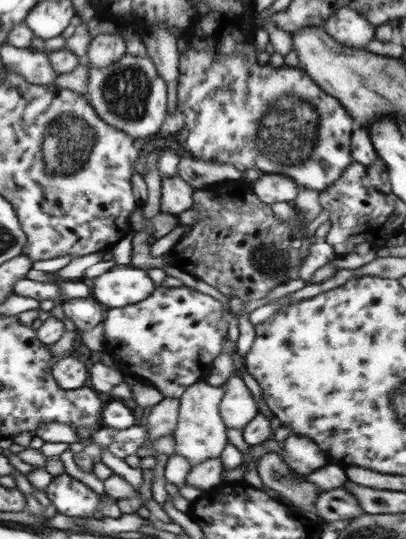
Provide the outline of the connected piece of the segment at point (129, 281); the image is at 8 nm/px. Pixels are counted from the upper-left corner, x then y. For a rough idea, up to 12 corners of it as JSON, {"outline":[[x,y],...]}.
{"outline":[[119,264],[91,283],[107,308],[146,301],[159,287],[147,269]]}

